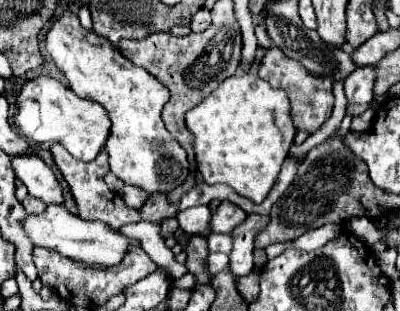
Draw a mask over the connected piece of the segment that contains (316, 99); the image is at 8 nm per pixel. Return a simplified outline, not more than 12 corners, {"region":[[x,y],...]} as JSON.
{"region":[[269,48],[259,76],[285,90],[297,130],[315,134],[333,112],[329,78]]}

